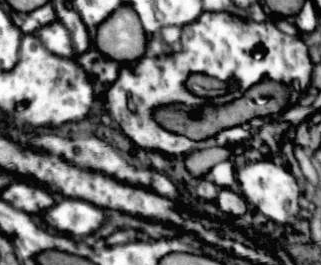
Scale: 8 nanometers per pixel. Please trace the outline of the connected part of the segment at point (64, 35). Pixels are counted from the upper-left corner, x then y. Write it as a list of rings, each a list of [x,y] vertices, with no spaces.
[[[56,20],[52,24],[46,24],[42,28],[36,30],[36,36],[40,38],[40,42],[54,54],[64,56],[64,58],[72,58],[74,56],[74,46],[72,46],[72,38],[68,34],[68,30]]]

